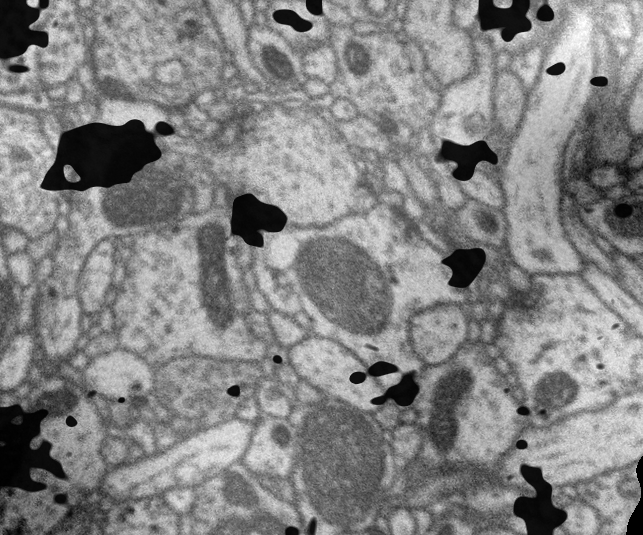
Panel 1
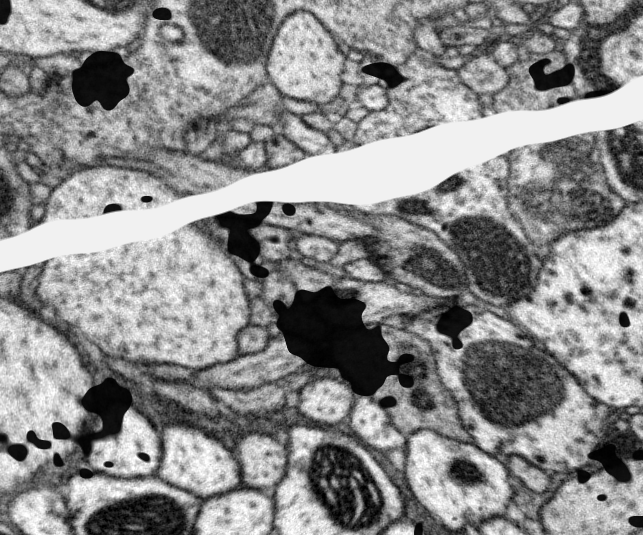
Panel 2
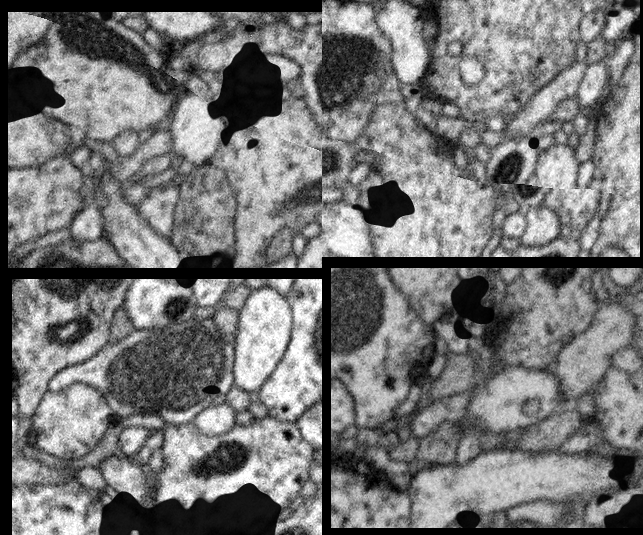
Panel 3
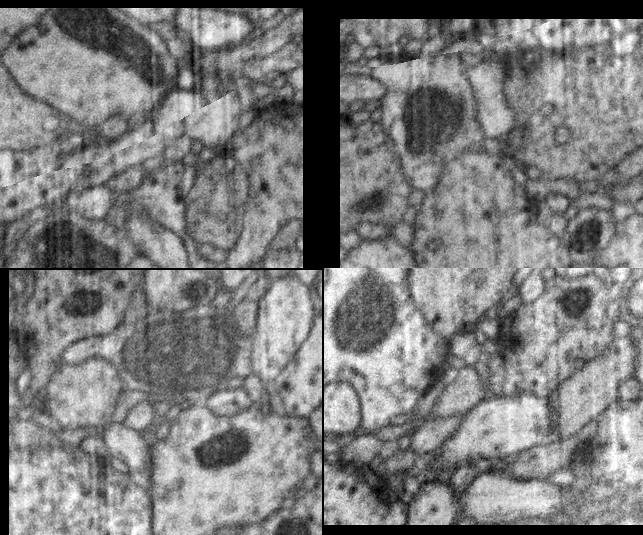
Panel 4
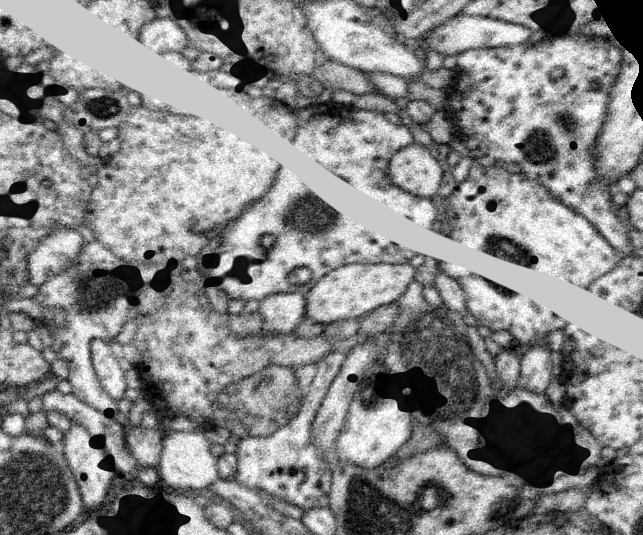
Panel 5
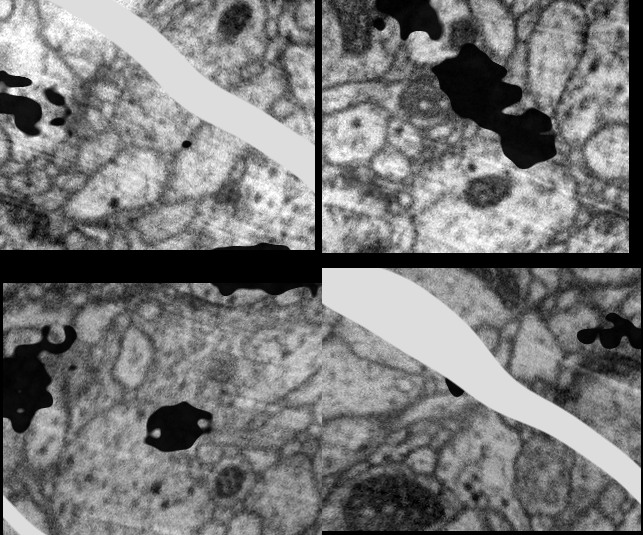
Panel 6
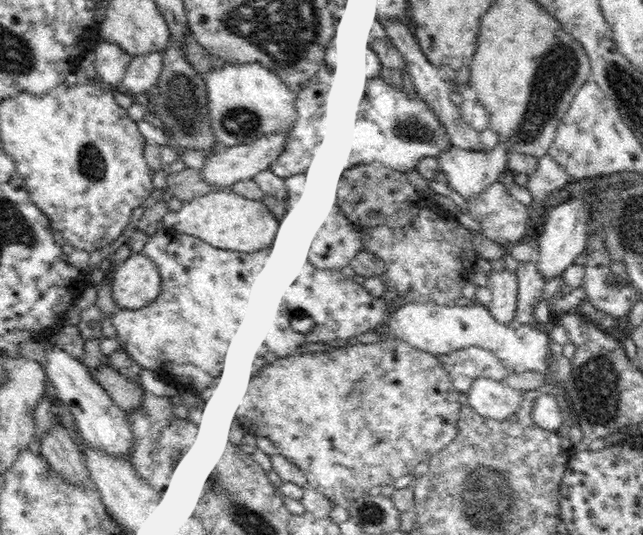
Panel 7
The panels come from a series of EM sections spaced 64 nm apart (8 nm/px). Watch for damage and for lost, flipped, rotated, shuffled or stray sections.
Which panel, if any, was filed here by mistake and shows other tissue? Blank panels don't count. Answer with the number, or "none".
2

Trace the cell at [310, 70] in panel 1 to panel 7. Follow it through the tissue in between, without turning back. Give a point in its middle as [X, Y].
[307, 533]

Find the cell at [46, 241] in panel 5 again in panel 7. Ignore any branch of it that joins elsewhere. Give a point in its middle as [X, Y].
[491, 401]

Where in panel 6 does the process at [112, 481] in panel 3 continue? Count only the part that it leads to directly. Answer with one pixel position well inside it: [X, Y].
[390, 165]

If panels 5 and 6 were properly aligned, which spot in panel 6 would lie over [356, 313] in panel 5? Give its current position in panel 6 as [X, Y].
[534, 38]

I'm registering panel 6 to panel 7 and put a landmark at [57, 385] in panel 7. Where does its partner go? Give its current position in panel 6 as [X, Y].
[90, 219]

